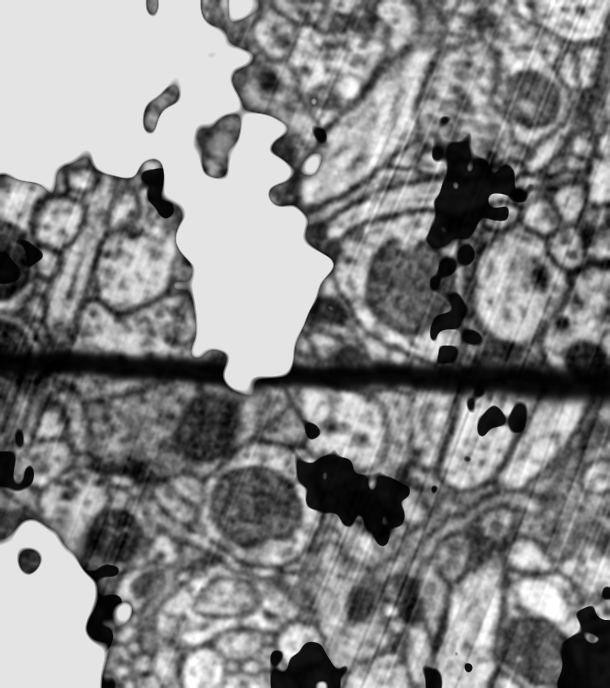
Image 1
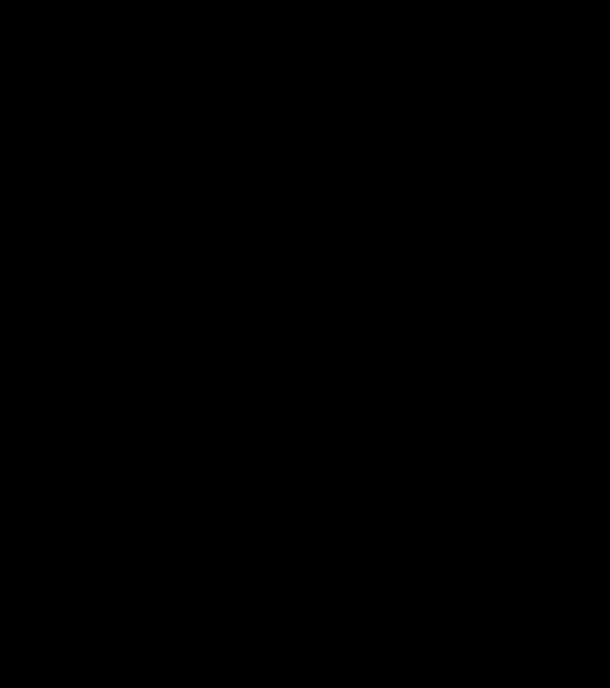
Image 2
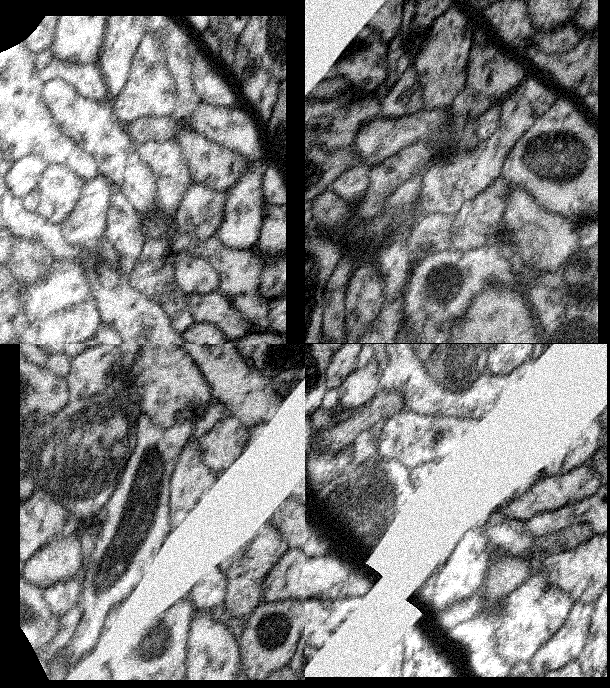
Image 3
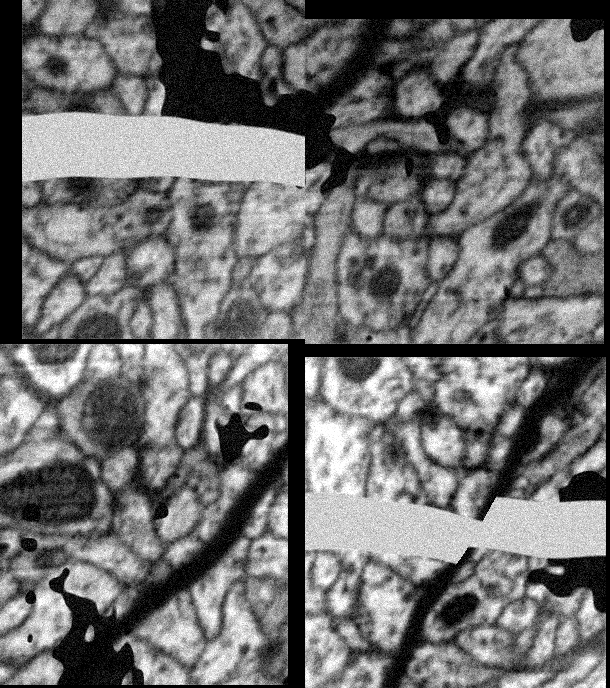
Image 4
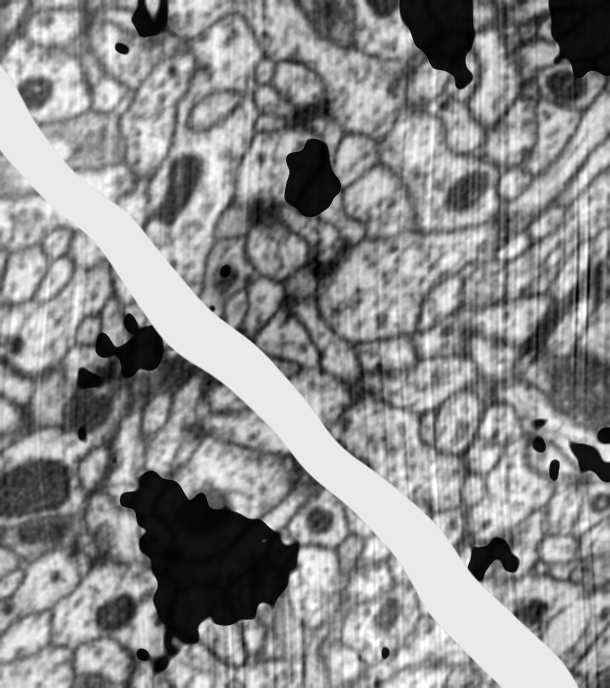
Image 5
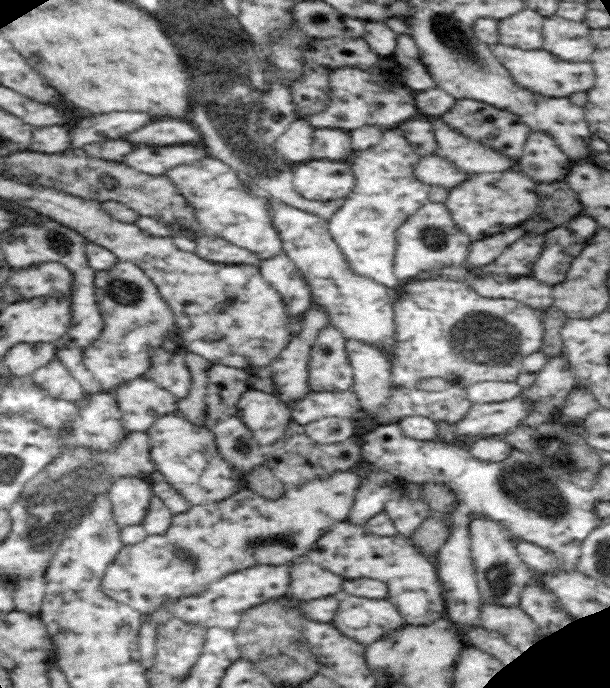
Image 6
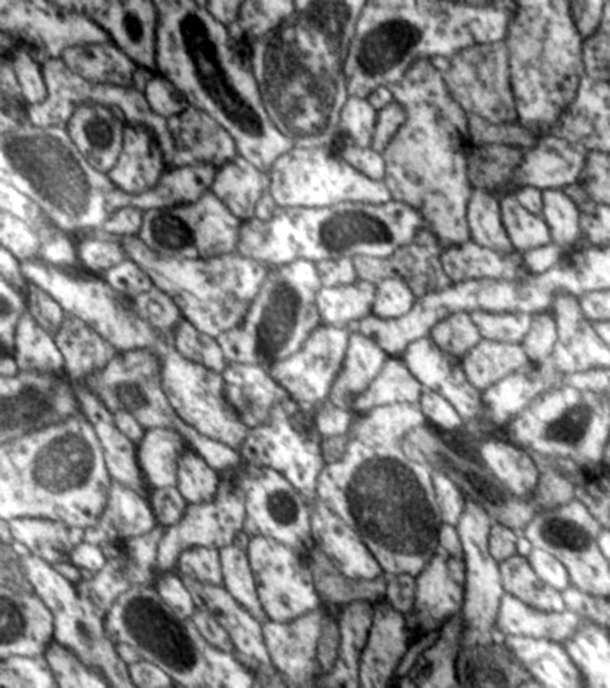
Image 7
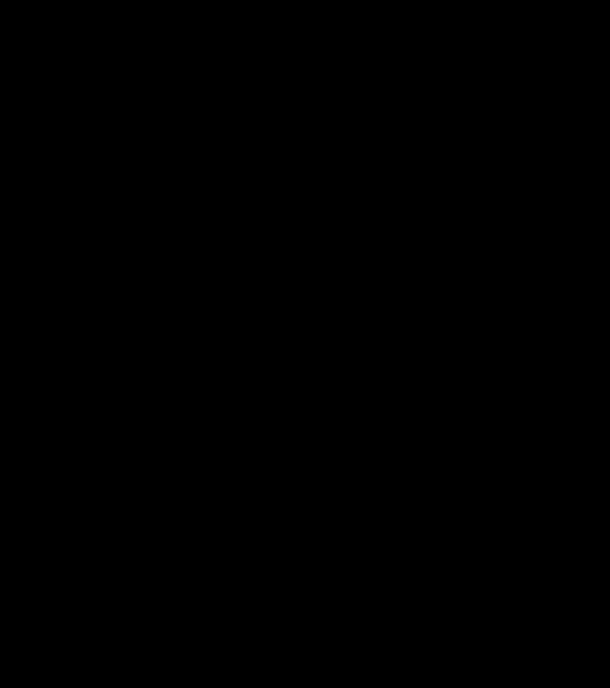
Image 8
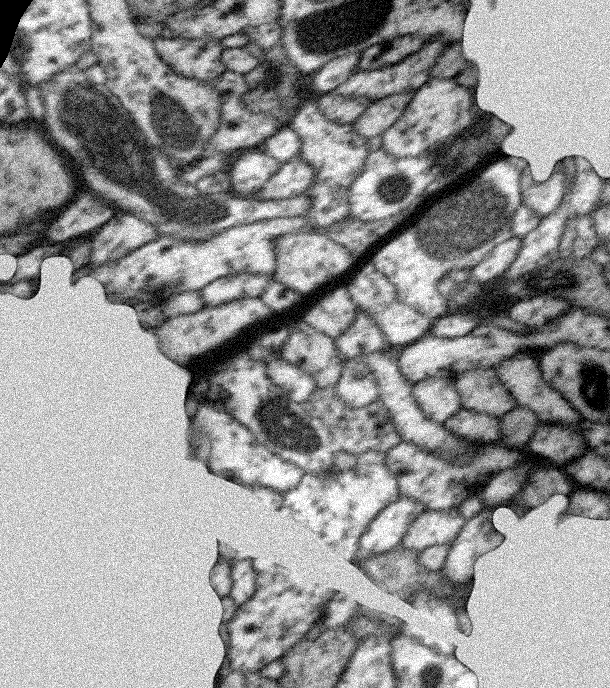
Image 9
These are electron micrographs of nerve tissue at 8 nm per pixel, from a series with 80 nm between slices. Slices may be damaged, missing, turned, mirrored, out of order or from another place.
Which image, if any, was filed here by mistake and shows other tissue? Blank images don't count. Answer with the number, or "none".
1

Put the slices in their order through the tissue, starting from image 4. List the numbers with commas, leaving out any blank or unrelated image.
4, 5, 6, 9, 7, 3

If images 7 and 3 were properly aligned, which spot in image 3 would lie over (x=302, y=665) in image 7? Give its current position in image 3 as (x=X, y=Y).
(x=599, y=556)

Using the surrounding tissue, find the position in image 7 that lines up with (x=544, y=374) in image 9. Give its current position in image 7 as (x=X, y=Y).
(x=536, y=400)

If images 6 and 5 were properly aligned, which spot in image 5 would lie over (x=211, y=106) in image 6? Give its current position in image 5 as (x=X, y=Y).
(x=579, y=367)

